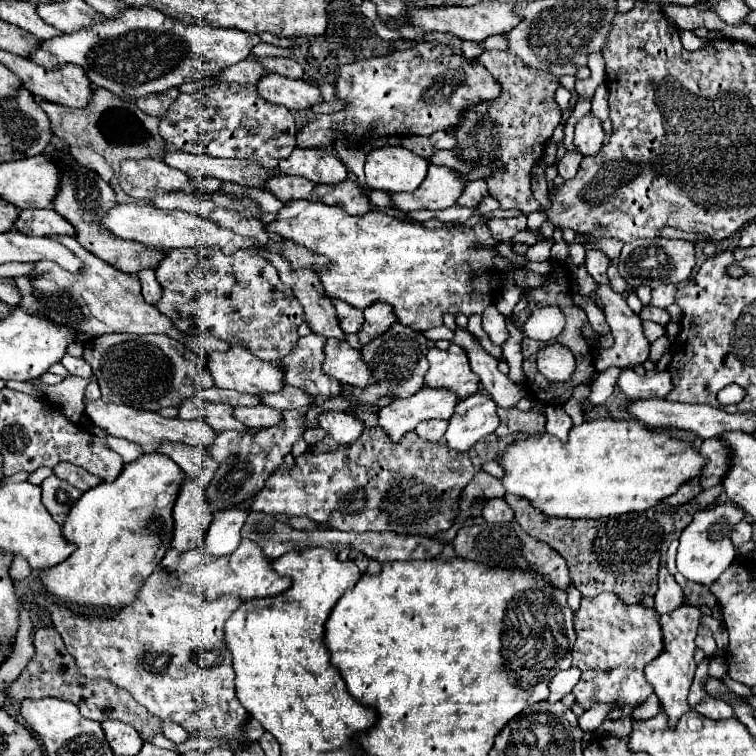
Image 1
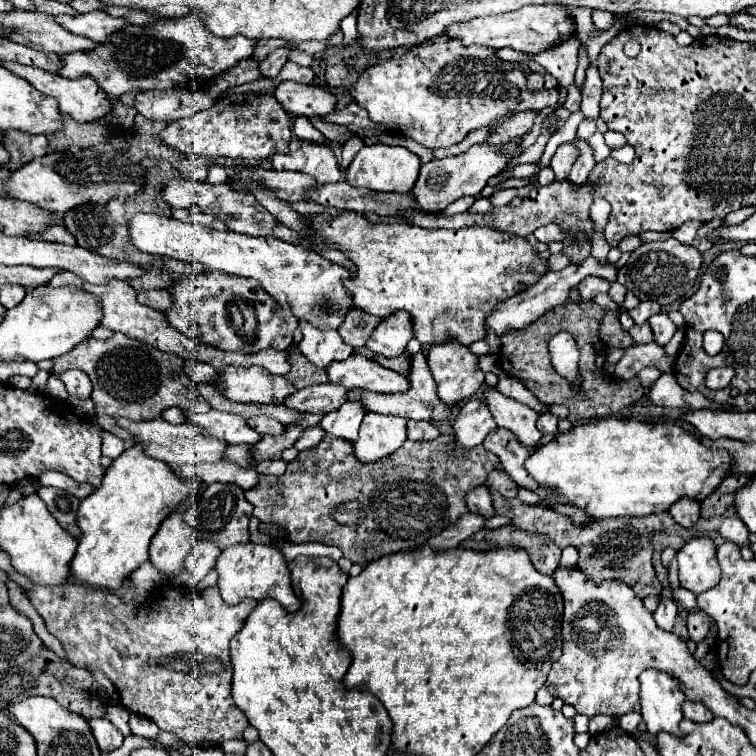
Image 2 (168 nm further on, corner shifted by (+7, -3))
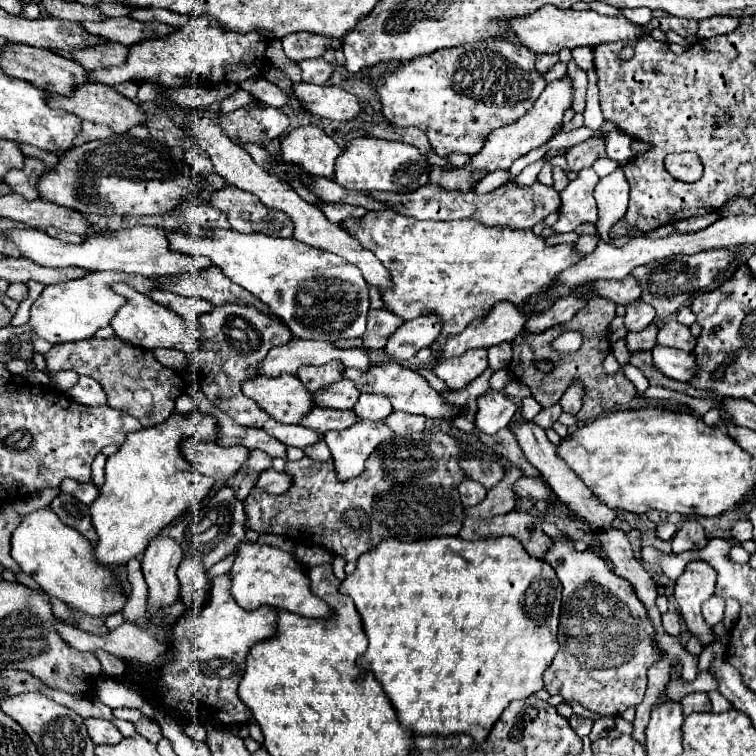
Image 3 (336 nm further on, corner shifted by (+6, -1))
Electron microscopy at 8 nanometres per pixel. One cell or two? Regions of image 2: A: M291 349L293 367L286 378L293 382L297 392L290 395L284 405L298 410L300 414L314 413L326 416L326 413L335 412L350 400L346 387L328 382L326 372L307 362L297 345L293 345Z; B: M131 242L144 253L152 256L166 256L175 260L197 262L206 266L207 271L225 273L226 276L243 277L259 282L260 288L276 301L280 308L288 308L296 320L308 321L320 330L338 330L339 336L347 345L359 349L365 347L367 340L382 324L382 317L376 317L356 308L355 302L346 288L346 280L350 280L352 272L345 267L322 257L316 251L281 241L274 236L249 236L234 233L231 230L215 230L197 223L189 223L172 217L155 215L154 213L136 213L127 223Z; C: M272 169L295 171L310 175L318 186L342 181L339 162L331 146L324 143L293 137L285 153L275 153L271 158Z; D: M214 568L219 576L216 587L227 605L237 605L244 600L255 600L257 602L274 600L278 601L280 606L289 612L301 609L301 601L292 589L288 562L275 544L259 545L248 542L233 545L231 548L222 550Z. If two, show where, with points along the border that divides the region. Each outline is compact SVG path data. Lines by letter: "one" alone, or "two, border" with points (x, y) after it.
A: two, border (327, 382), (310, 384), (297, 390)
B: two, border (356, 308), (353, 308), (344, 317), (338, 330)
C: one
D: one

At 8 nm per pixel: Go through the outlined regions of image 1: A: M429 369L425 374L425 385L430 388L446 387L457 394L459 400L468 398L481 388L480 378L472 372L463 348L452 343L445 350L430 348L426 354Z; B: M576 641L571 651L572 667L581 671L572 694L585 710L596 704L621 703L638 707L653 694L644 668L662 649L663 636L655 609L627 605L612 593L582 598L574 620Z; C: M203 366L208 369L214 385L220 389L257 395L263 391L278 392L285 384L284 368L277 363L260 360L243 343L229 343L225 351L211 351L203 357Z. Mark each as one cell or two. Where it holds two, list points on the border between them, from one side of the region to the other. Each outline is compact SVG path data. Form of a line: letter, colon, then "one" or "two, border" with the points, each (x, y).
A: one
B: one
C: one

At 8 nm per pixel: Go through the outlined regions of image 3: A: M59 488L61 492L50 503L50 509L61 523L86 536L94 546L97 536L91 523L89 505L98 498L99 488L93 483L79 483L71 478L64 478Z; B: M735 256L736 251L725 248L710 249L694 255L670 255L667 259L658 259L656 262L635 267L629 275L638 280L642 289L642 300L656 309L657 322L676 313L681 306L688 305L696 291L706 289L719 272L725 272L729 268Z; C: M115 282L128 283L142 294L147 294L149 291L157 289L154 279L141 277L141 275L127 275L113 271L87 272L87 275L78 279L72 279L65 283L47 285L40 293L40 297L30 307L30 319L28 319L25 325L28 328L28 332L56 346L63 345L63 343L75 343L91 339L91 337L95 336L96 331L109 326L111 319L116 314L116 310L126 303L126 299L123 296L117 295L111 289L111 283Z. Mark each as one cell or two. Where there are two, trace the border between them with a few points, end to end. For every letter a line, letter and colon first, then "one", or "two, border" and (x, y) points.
A: two, border (61, 492), (68, 492), (88, 505)
B: one
C: one

